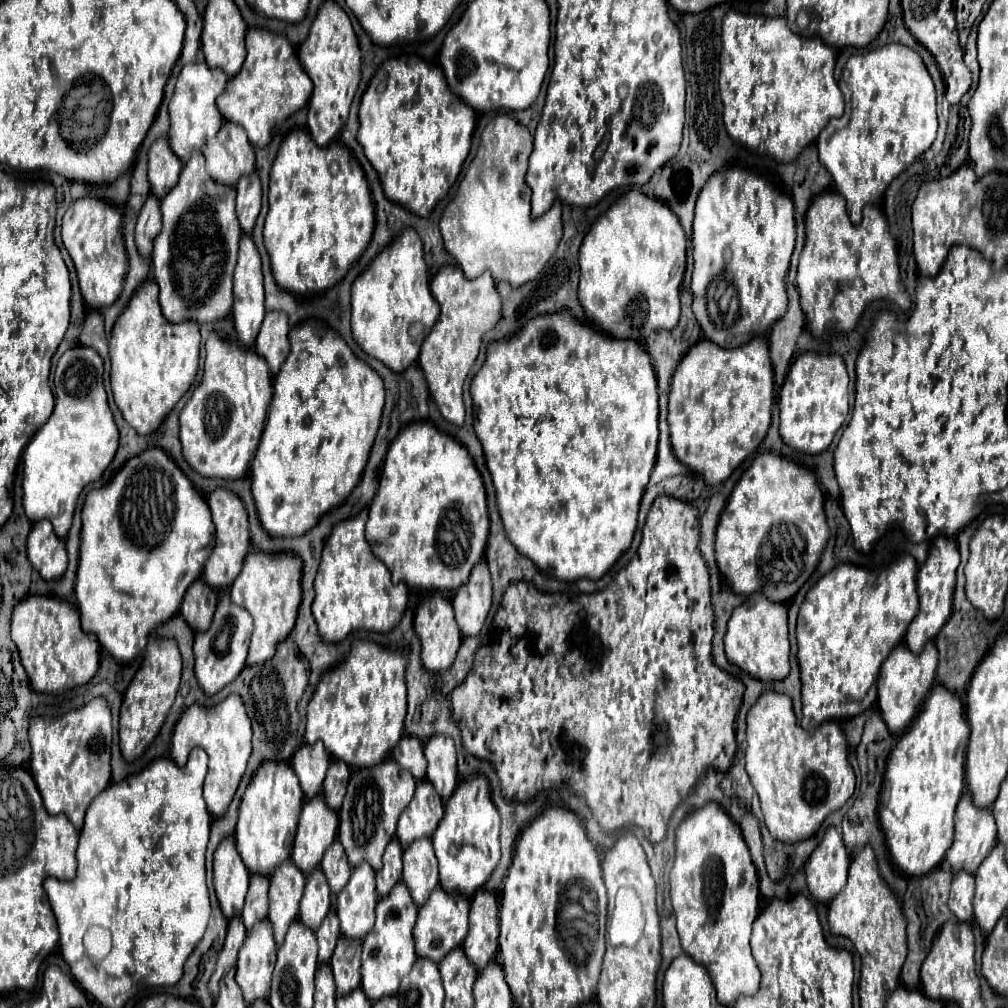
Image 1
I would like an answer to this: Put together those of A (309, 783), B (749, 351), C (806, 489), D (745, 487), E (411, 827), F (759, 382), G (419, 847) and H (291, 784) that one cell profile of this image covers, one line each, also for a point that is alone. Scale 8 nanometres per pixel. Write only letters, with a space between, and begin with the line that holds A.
A
B F
C D
E
G
H

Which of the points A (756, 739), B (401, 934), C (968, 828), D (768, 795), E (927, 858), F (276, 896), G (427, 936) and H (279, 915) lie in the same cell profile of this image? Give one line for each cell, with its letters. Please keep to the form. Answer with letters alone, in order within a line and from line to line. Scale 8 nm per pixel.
A D
B
C
E
F H
G

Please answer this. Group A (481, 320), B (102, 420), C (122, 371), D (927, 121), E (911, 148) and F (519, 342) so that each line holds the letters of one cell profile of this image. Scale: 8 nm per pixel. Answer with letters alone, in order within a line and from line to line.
A
B
C
D E
F

